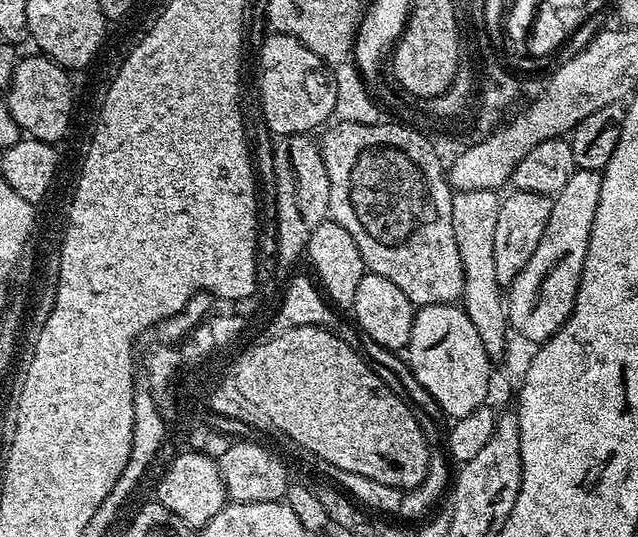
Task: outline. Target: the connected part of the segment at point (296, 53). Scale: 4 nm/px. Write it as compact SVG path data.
M268 34L268 39L259 47L259 99L263 102L263 119L275 137L284 135L306 135L314 127L322 128L335 114L337 85L332 68L318 59L301 41L288 35Z

